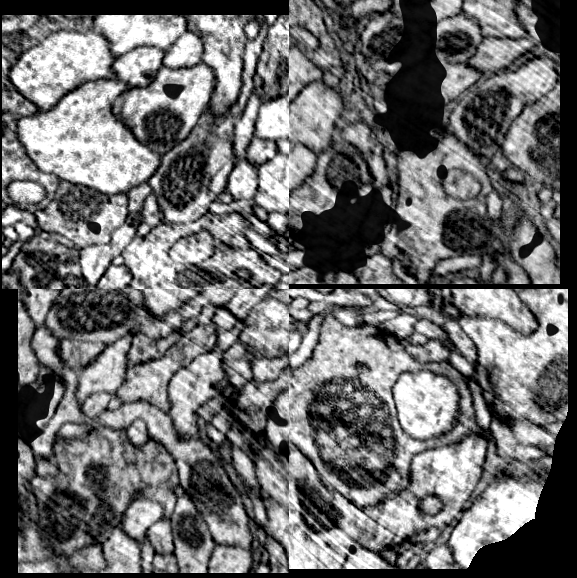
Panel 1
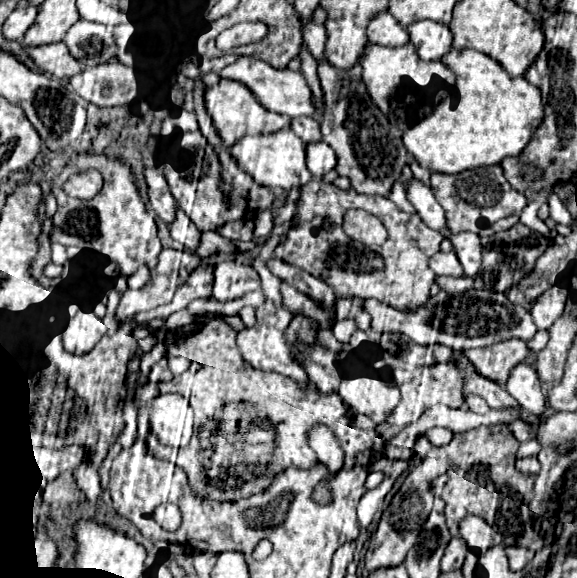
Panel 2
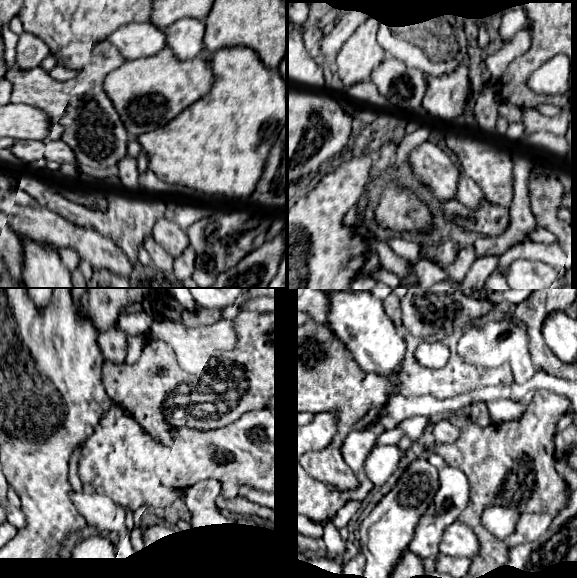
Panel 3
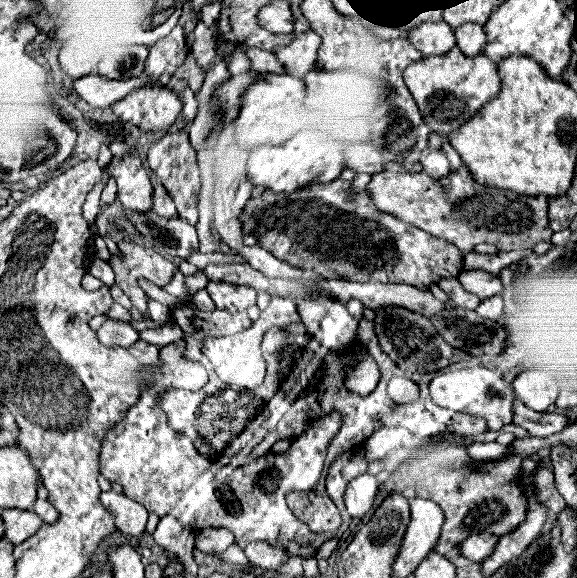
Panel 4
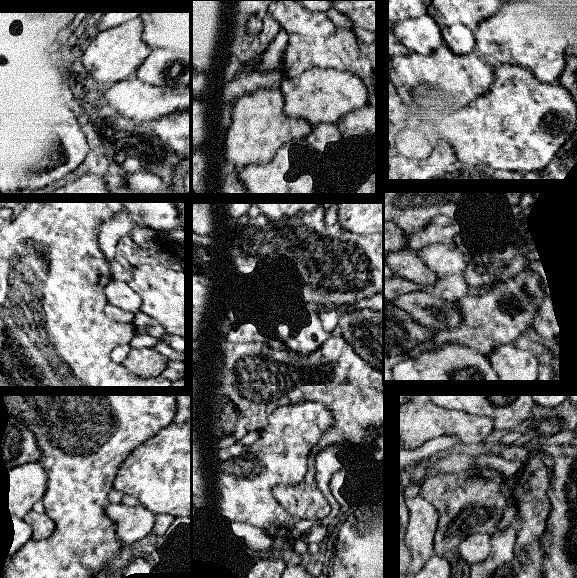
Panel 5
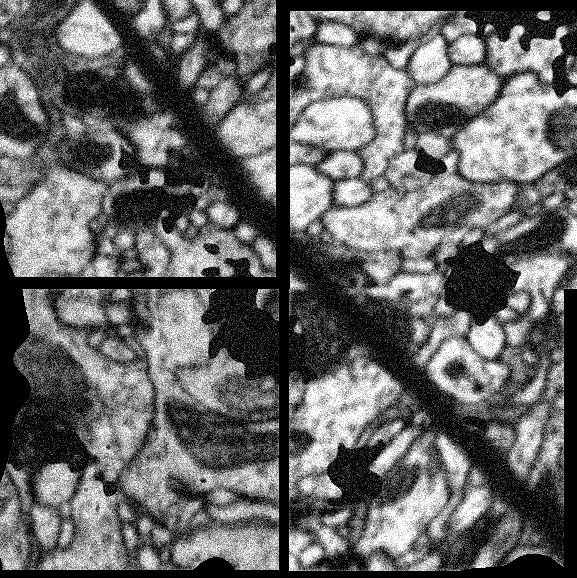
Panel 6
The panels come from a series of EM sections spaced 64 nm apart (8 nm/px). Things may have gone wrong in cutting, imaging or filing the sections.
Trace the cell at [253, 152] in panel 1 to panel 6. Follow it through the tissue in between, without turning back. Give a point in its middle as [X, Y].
[343, 166]

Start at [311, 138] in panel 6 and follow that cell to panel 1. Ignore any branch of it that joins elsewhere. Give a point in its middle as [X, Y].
[294, 70]

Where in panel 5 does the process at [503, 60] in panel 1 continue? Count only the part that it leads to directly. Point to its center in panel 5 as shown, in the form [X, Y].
[139, 102]

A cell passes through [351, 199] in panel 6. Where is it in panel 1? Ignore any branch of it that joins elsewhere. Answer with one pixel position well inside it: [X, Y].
[242, 182]

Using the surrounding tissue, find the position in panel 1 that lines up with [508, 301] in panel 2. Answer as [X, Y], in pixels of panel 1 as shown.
[69, 294]

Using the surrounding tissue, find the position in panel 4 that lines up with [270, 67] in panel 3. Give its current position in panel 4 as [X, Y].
[549, 77]

